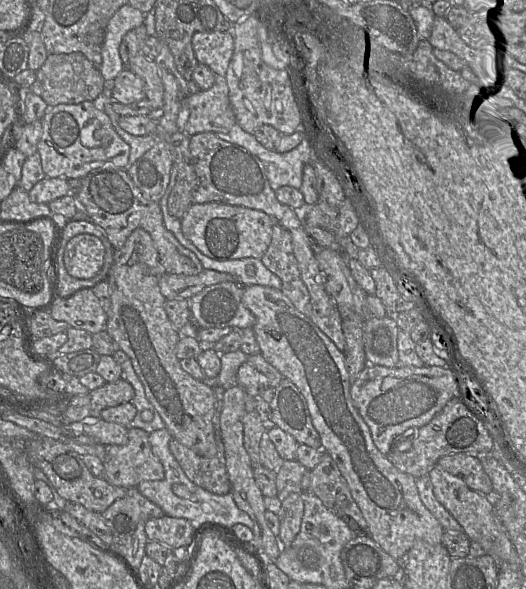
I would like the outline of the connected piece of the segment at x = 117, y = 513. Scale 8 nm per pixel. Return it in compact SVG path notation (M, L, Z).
M137 487L128 488L123 498L116 500L102 513L105 523L112 530L113 543L120 543L121 539L130 535L138 523L164 516L164 511L144 497Z

